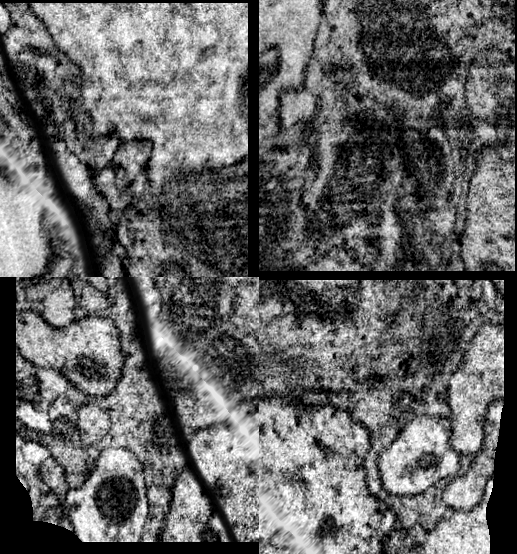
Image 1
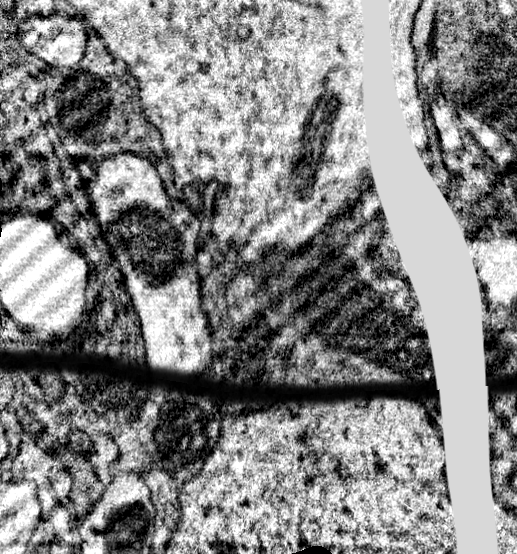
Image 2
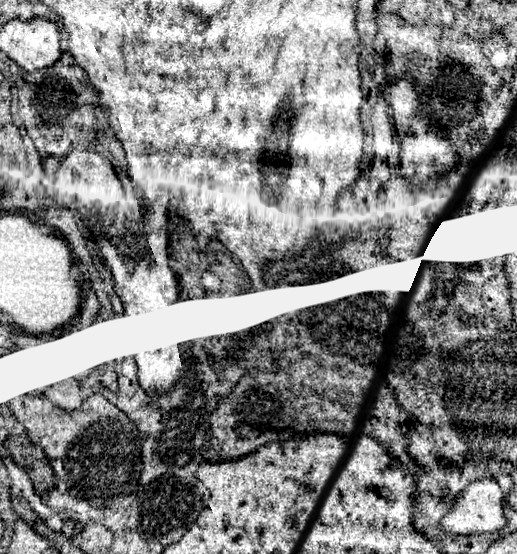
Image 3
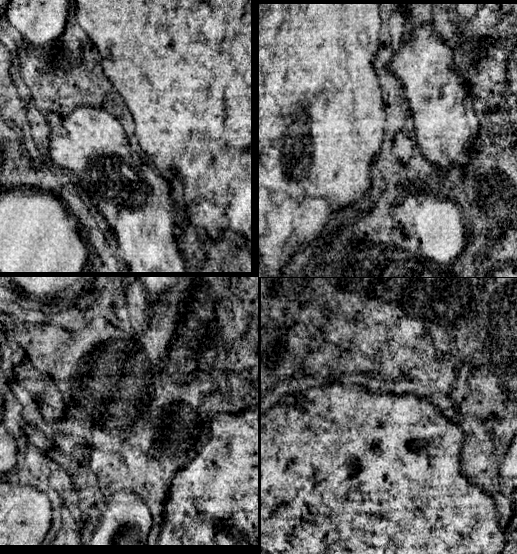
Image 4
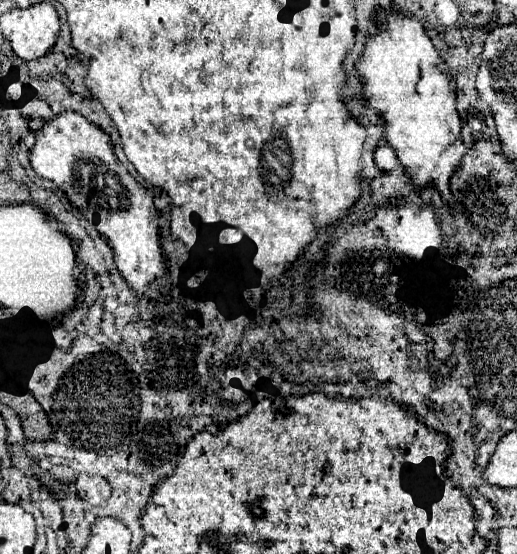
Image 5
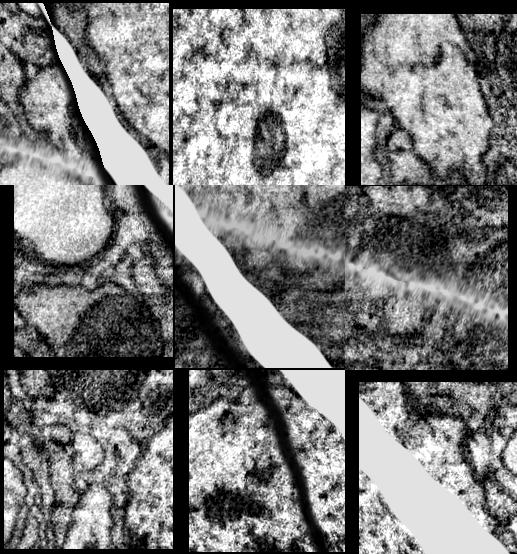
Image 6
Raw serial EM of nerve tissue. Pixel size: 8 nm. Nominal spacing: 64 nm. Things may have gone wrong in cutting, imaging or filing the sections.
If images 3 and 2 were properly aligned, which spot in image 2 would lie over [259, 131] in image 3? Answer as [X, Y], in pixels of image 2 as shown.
[293, 145]

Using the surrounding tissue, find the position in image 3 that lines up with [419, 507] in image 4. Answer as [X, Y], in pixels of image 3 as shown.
[371, 553]

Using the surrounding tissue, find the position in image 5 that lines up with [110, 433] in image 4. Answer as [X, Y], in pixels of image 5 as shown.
[92, 448]

